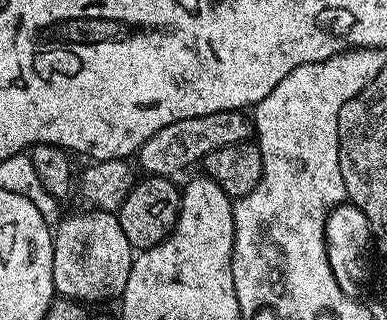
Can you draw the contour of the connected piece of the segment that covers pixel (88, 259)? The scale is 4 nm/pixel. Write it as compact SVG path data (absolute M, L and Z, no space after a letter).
M93 208L84 210L83 214L74 214L71 218L63 217L54 230L52 278L55 295L72 298L83 304L102 302L105 298L121 299L124 288L128 284L128 272L132 272L136 251L128 244L128 236L124 236L118 223L117 213Z

